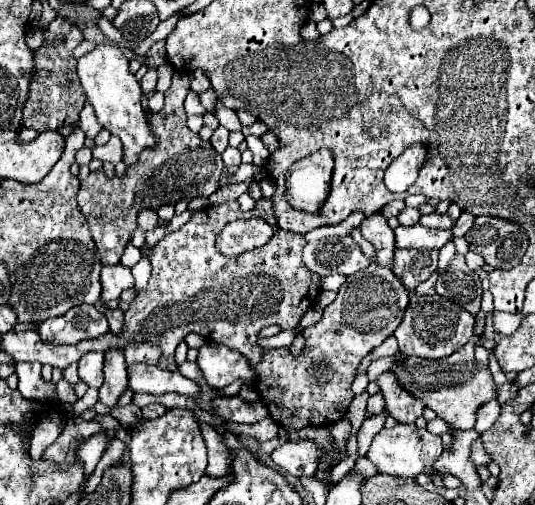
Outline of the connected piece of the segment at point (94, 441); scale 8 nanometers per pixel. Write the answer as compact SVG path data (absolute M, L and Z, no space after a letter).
M101 433L89 437L89 439L81 445L81 449L79 449L79 457L81 457L83 465L85 465L85 475L87 475L87 477L93 473L95 465L99 463L99 459L101 459L105 447L107 447L107 445L105 445L105 437L103 437Z

